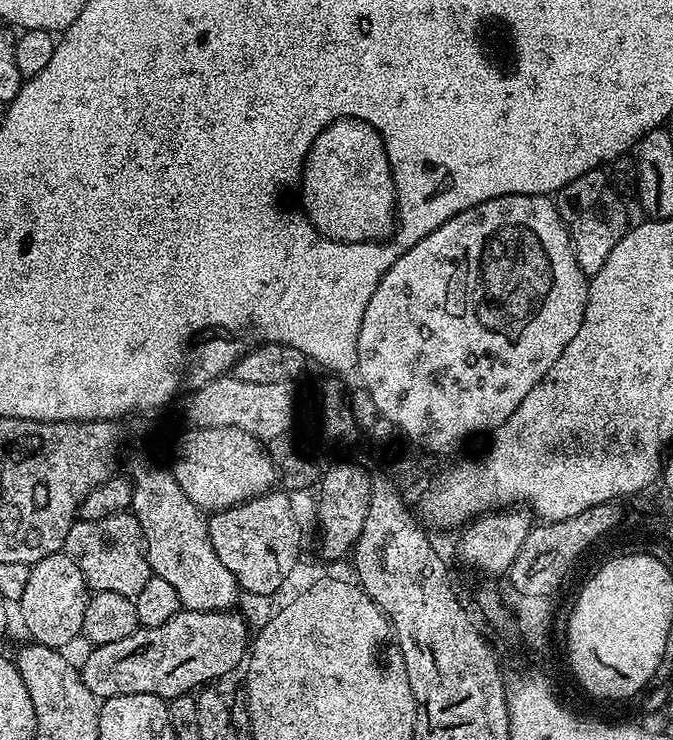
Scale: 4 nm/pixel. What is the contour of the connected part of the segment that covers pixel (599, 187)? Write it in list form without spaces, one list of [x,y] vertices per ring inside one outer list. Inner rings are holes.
[[[593,170],[574,178],[565,188],[555,193],[556,209],[572,239],[576,261],[585,276],[591,278],[610,258],[610,250],[628,233],[630,221],[624,209],[625,201],[613,186],[609,173]]]

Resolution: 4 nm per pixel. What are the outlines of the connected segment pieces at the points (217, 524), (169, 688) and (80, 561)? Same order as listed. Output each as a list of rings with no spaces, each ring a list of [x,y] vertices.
[[[269,490],[245,504],[222,508],[208,516],[210,546],[214,546],[218,562],[234,574],[243,591],[267,596],[276,594],[300,560],[300,524],[292,509],[293,497],[276,491]]]
[[[181,610],[162,626],[139,627],[130,638],[97,644],[91,651],[79,669],[86,690],[90,690],[97,701],[126,694],[150,694],[169,702],[176,696],[187,696],[201,686],[211,685],[219,676],[230,675],[239,664],[241,667],[250,652],[250,629],[248,621],[236,610]]]
[[[131,511],[97,520],[77,519],[70,526],[70,534],[66,534],[62,550],[72,559],[74,566],[82,570],[82,578],[93,593],[109,592],[135,598],[138,590],[142,590],[142,586],[146,586],[146,582],[153,576],[140,523]]]

